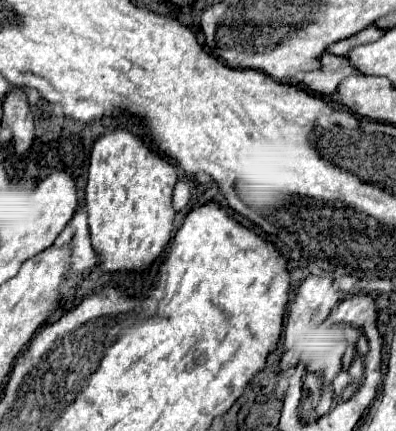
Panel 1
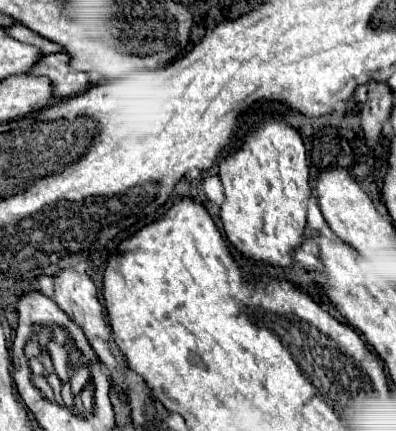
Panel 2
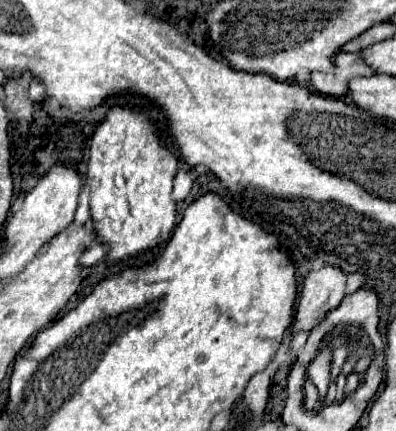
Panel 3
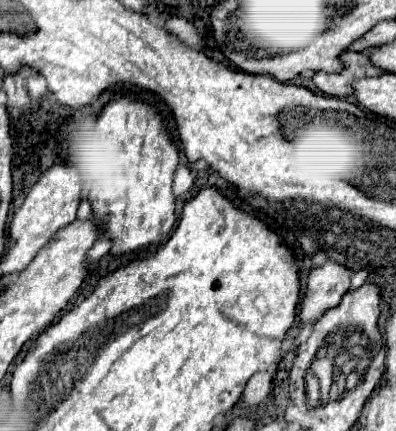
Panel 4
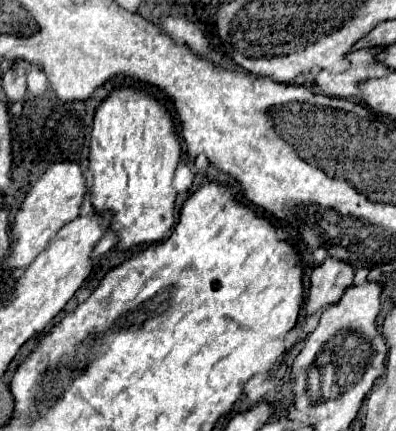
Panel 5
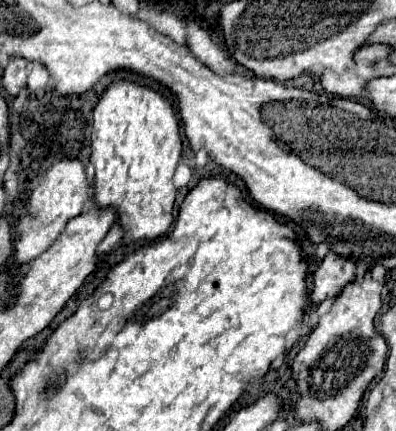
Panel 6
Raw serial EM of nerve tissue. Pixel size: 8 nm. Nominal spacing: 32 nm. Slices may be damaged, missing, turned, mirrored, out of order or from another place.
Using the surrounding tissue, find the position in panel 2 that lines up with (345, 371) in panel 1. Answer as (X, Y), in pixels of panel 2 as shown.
(50, 371)

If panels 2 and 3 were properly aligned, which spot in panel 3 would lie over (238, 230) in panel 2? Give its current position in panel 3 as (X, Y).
(157, 230)

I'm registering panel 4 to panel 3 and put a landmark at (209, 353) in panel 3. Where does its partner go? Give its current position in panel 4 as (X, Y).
(209, 353)

